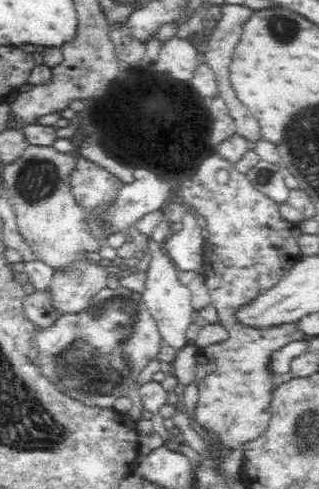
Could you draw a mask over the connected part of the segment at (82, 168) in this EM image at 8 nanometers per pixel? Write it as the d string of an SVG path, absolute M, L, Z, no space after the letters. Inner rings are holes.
M78 155L78 166L72 172L72 192L84 209L90 210L111 203L122 186L106 169Z

